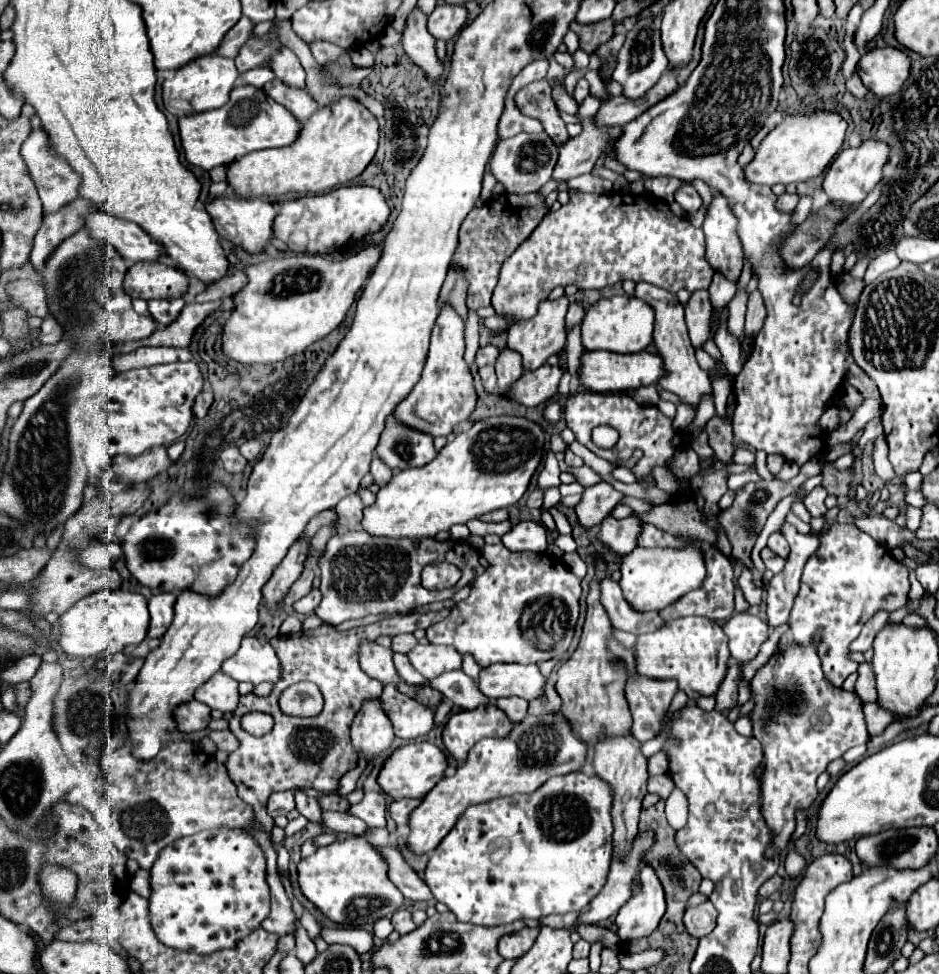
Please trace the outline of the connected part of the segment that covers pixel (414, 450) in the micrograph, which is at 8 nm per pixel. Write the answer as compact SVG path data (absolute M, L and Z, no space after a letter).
M390 414L386 422L388 424L380 436L376 454L390 468L418 468L434 460L434 436L400 424L394 414Z

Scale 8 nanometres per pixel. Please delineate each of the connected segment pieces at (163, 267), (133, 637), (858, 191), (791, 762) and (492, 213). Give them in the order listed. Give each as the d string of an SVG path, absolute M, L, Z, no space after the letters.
M142 262L138 266L130 266L124 286L132 298L172 300L182 298L188 292L190 278L176 266L168 266L164 262Z
M102 588L92 592L90 596L78 600L68 612L58 618L60 624L60 640L58 644L70 656L86 658L100 652L116 654L124 650L128 644L140 644L148 632L148 606L146 598L132 590L110 590Z
M864 140L860 148L842 150L830 164L830 170L826 172L822 182L822 190L828 194L830 202L840 202L848 206L862 202L882 180L882 166L888 162L888 156L890 156L888 144L878 140Z
M792 644L782 658L770 658L764 668L758 670L752 684L754 694L754 710L750 712L750 718L754 722L754 736L762 742L764 748L764 782L762 782L762 816L772 832L772 844L768 848L768 858L774 858L776 854L786 854L790 838L796 830L796 810L808 808L816 796L816 778L820 772L826 770L826 766L840 758L846 750L852 746L866 744L870 734L866 730L864 714L862 714L862 700L854 692L846 692L842 688L834 688L826 682L820 658L814 652L814 646L796 646Z
M536 192L524 196L502 194L496 196L492 202L486 202L482 208L470 210L460 226L460 242L454 254L454 262L466 270L466 278L470 282L466 302L468 308L478 310L482 306L490 306L502 262L532 234L546 212L548 210L544 208L544 200Z

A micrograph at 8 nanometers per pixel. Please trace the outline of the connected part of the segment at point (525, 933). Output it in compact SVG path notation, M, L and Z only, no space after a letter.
M522 928L514 934L504 934L498 942L498 952L504 958L520 958L532 948L538 932L540 928Z

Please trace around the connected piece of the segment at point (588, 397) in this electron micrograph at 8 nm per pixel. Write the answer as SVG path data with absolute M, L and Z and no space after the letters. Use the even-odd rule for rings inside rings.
M590 390L576 392L576 394L572 394L572 396L566 400L564 418L566 418L568 428L574 430L576 440L582 442L582 444L584 444L588 450L592 450L596 456L608 460L610 464L616 464L616 462L620 462L620 460L626 462L626 460L632 458L632 454L634 454L636 450L640 450L640 452L642 452L642 458L640 458L638 464L632 466L630 470L634 472L634 476L638 478L638 482L640 482L640 486L642 486L644 490L650 488L648 482L646 482L646 476L652 476L652 470L654 470L656 466L666 468L666 464L674 458L676 450L678 450L678 448L684 444L684 440L686 440L686 434L674 428L674 420L668 418L668 416L664 416L656 406L642 406L642 404L638 404L634 398L630 398L628 394L622 394L622 392L616 392L616 394L594 394L594 392L590 392ZM602 424L612 426L612 428L620 434L620 438L618 438L618 442L616 442L614 448L604 450L604 448L598 448L598 446L592 442L592 438L590 438L592 428L602 426Z

